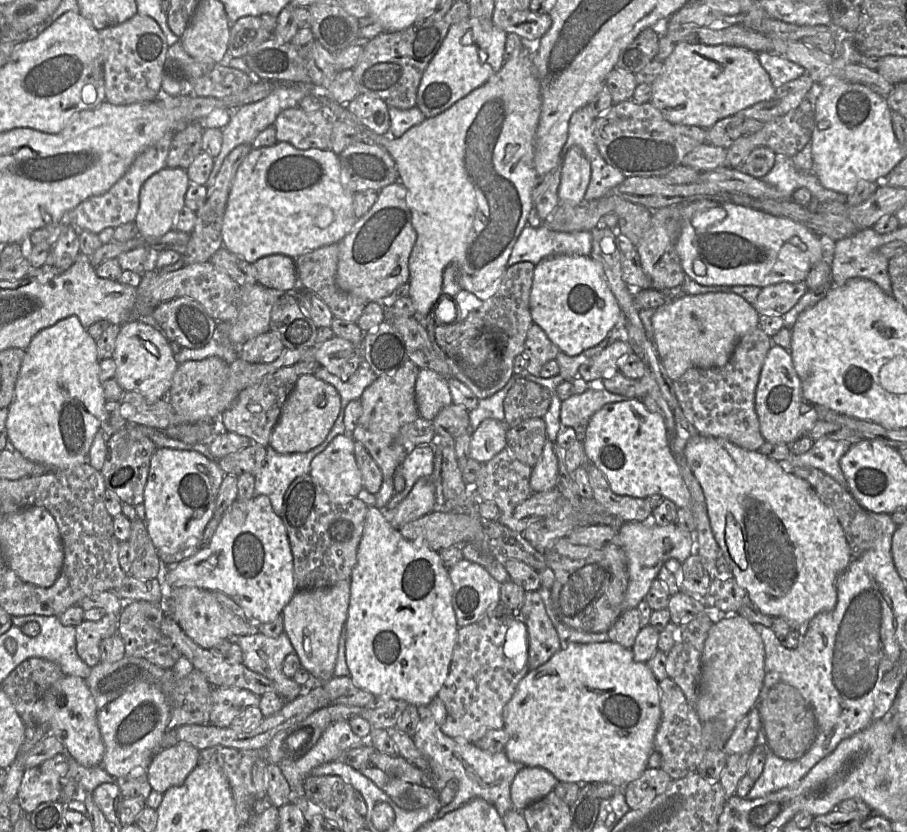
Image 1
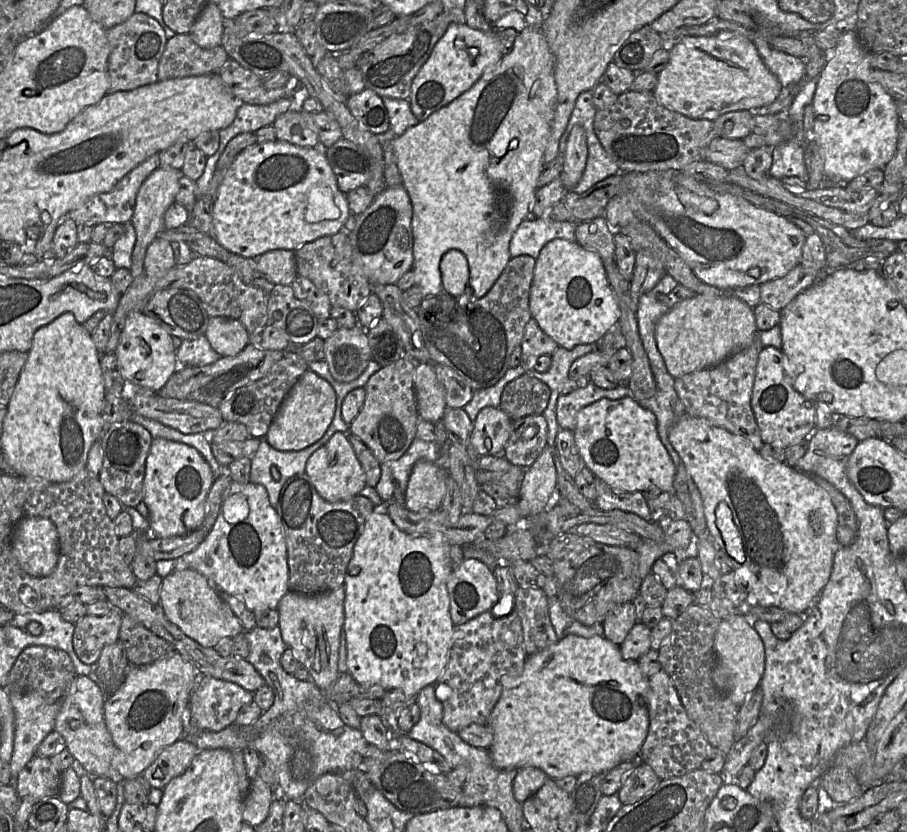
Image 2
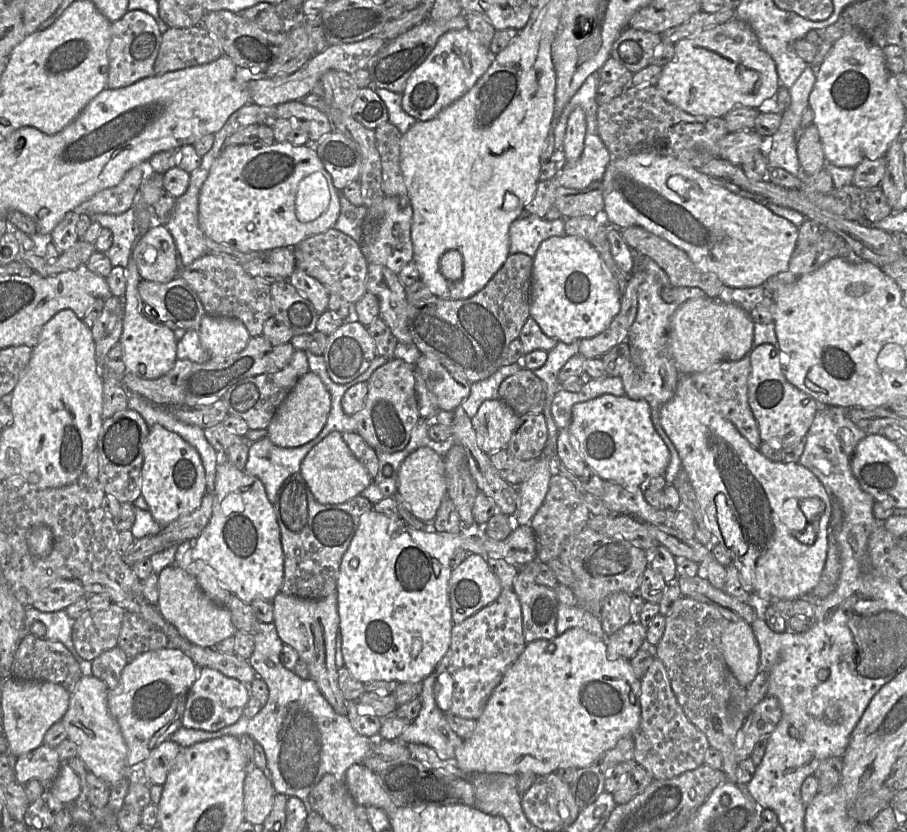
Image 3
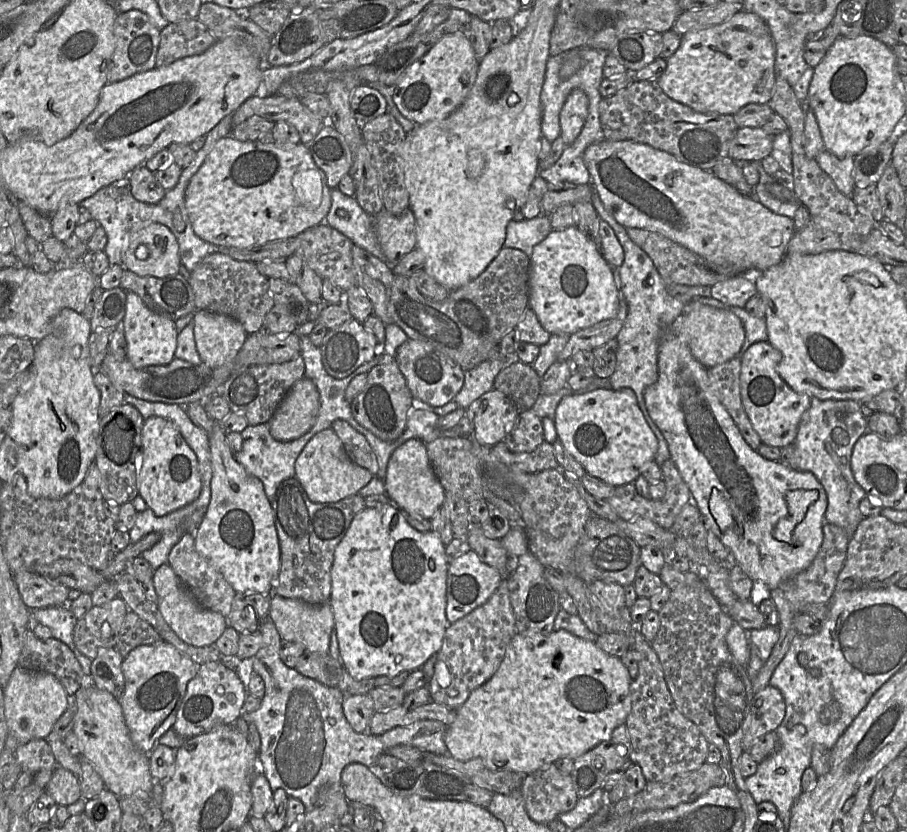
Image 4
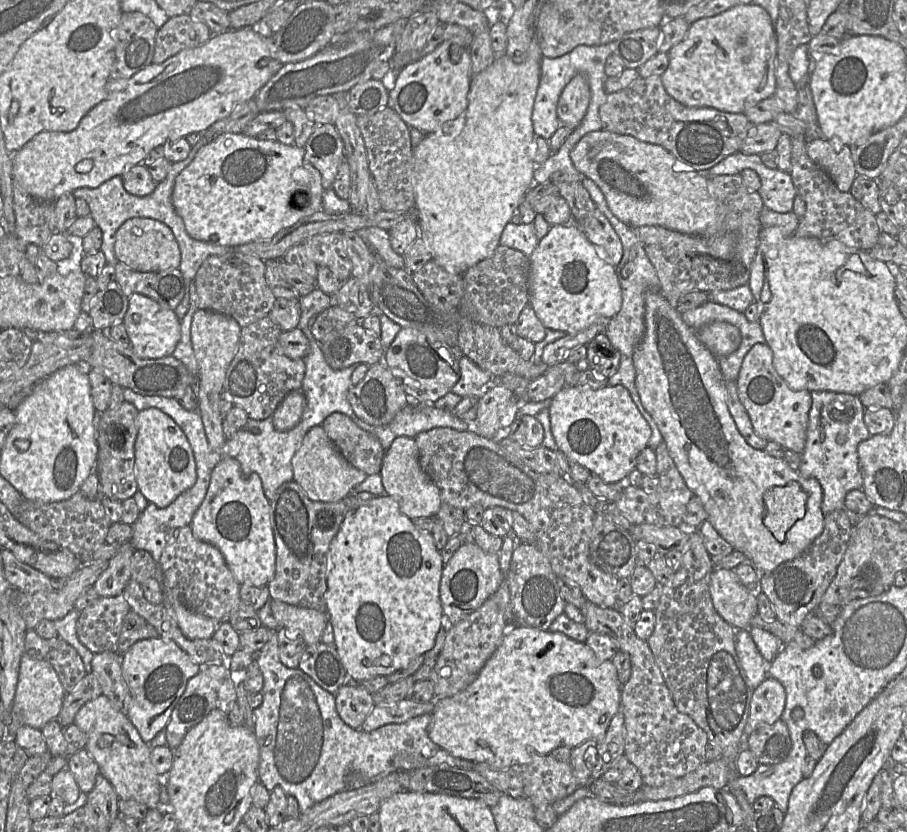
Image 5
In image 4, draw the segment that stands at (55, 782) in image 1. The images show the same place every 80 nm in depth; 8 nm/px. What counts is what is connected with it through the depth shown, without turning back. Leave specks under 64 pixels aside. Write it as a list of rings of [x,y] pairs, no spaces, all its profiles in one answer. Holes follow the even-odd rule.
[[[32,739],[19,744],[15,756],[22,771],[37,773],[42,769],[59,766],[46,739]]]

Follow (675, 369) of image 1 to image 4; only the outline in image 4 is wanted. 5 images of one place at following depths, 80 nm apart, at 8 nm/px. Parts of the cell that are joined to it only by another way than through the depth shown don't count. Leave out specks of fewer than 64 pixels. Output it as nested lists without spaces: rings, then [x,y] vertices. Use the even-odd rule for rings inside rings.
[[[690,301],[684,306],[685,312],[679,315],[671,324],[668,331],[674,333],[680,341],[690,349],[693,357],[706,368],[729,361],[737,356],[745,341],[745,329],[741,319],[729,309],[704,305],[697,301]]]

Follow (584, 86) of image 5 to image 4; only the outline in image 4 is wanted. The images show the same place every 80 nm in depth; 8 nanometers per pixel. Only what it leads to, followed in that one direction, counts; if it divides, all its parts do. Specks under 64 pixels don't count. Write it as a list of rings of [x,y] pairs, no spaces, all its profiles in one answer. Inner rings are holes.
[[[574,89],[568,95],[559,115],[561,137],[571,145],[581,133],[588,116],[589,99],[581,89]]]

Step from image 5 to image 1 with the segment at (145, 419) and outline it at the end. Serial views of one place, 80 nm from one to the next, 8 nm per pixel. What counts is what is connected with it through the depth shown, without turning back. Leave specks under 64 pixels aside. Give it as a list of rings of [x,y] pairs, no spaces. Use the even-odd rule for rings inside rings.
[[[158,448],[150,461],[149,474],[144,488],[145,525],[157,550],[176,553],[183,546],[194,546],[201,539],[207,524],[214,516],[216,498],[225,473],[218,461],[208,459],[192,450]]]

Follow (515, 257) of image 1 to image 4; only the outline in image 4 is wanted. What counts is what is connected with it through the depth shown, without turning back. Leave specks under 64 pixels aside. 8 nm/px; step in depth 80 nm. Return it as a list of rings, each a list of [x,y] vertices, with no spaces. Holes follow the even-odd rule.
[[[542,212],[541,216],[521,222],[512,219],[506,227],[504,247],[519,249],[530,258],[533,247],[553,230],[548,218],[551,214]]]

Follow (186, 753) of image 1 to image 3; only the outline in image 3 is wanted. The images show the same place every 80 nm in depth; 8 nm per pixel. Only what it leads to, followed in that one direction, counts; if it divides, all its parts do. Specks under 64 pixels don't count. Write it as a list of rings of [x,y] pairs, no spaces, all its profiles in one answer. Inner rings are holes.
[[[166,740],[155,748],[143,761],[143,778],[146,783],[163,785],[182,748],[185,747],[171,740]]]

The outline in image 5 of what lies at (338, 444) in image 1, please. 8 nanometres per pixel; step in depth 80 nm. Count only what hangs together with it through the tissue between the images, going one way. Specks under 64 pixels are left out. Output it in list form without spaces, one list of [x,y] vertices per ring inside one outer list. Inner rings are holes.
[[[321,425],[310,428],[291,460],[293,480],[312,501],[336,502],[362,483],[367,474],[352,466],[340,453]]]

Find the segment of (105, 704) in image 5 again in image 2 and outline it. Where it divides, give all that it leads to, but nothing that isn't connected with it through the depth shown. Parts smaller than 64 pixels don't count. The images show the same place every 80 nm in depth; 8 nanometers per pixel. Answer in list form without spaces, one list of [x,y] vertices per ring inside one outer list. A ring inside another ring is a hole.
[[[77,676],[61,702],[54,730],[63,736],[65,746],[89,774],[114,779],[119,775],[112,766],[117,748],[105,724],[105,700],[103,689],[93,678]]]

